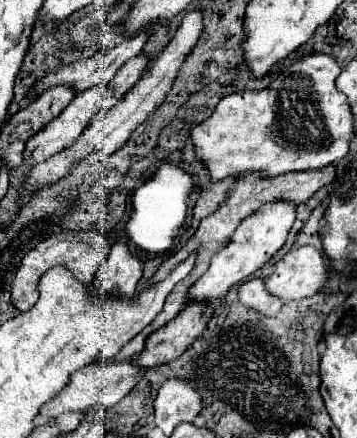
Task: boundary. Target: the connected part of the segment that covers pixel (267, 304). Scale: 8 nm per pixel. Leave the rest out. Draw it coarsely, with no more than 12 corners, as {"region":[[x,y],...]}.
{"region":[[264,278],[240,286],[240,302],[266,316],[284,302],[266,290]]}

